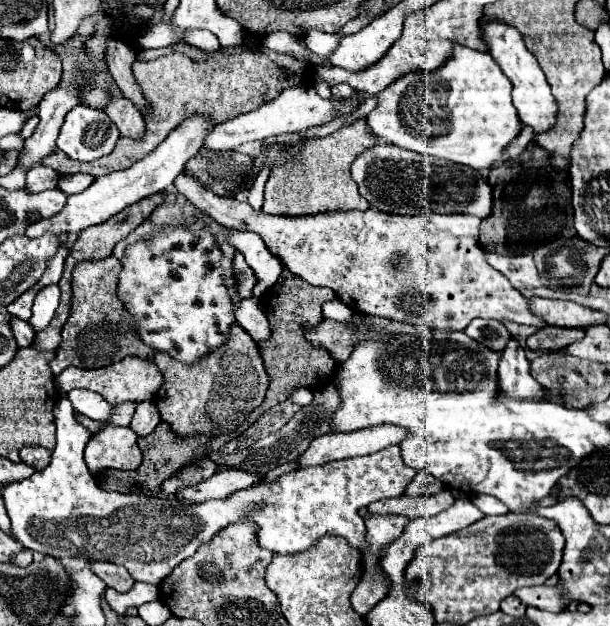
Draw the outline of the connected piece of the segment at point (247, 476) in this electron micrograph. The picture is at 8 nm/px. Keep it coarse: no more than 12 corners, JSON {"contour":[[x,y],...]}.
{"contour":[[220,469],[210,479],[182,487],[178,499],[202,503],[256,483],[242,469]]}

